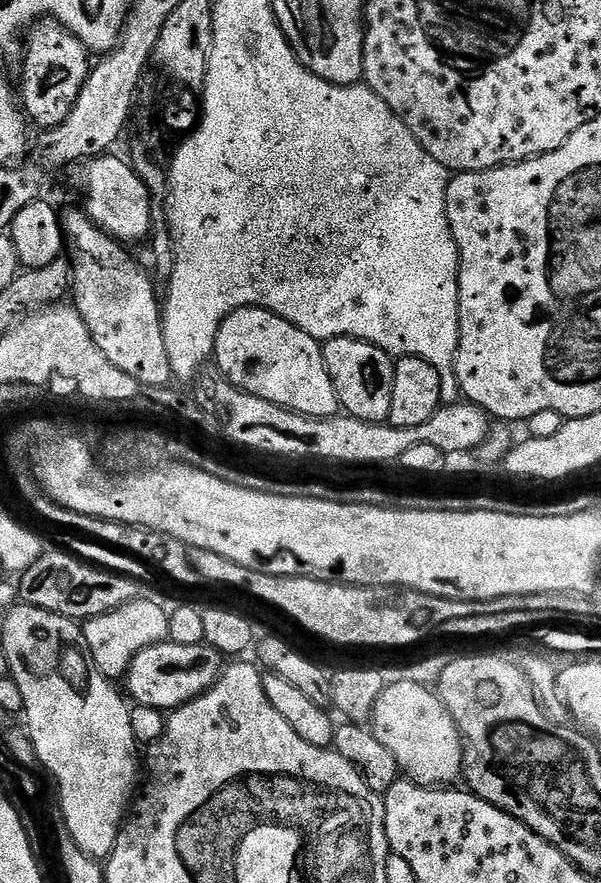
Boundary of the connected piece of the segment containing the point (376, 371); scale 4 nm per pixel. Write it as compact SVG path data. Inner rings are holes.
M349 336L334 338L323 345L326 370L334 382L336 397L347 415L371 424L385 423L393 401L395 366L393 357L370 342Z

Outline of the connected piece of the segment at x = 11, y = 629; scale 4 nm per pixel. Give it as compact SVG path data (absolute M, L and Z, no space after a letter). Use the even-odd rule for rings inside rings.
M20 602L10 610L2 632L8 670L22 693L22 719L28 723L26 731L36 751L39 767L44 767L52 775L60 791L60 812L68 827L67 835L93 860L107 861L133 803L138 788L136 775L142 772L141 761L140 764L136 761L138 745L130 726L132 708L129 701L122 692L120 697L117 685L107 680L93 664L88 645L84 642L84 633L77 621Z

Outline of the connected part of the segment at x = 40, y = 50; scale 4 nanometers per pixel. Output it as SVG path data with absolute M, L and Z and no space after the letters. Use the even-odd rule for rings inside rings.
M44 18L27 29L26 43L22 48L24 77L20 84L18 80L18 100L27 119L33 125L36 123L37 129L57 128L66 114L74 110L74 102L78 102L78 94L90 71L88 59L90 53L83 42L70 34L70 30L63 28L57 20Z

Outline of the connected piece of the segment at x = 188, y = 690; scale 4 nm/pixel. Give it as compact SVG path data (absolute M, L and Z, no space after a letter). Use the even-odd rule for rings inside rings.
M171 642L155 644L139 652L132 665L128 667L127 695L142 706L161 710L181 708L186 702L203 694L205 689L212 688L225 667L225 657L221 656L218 649L210 648L205 643L194 646L182 646Z

